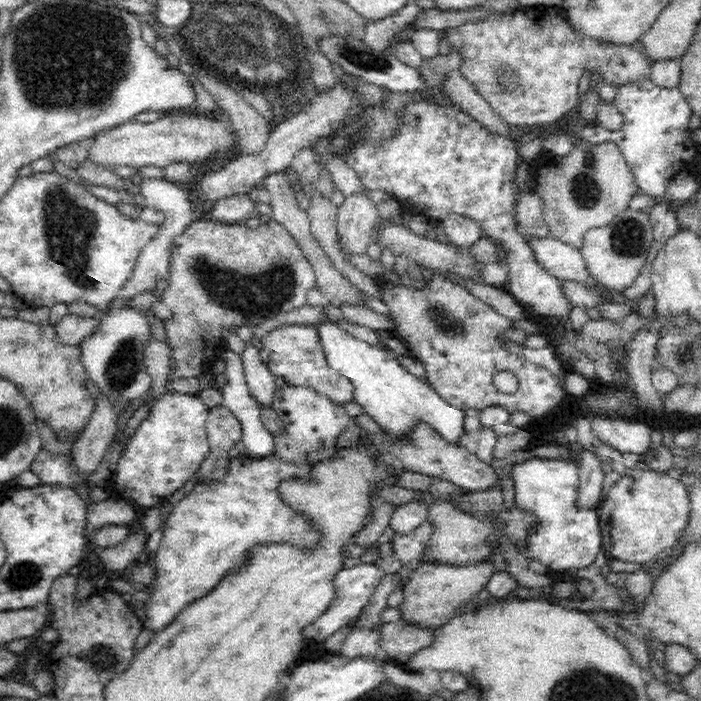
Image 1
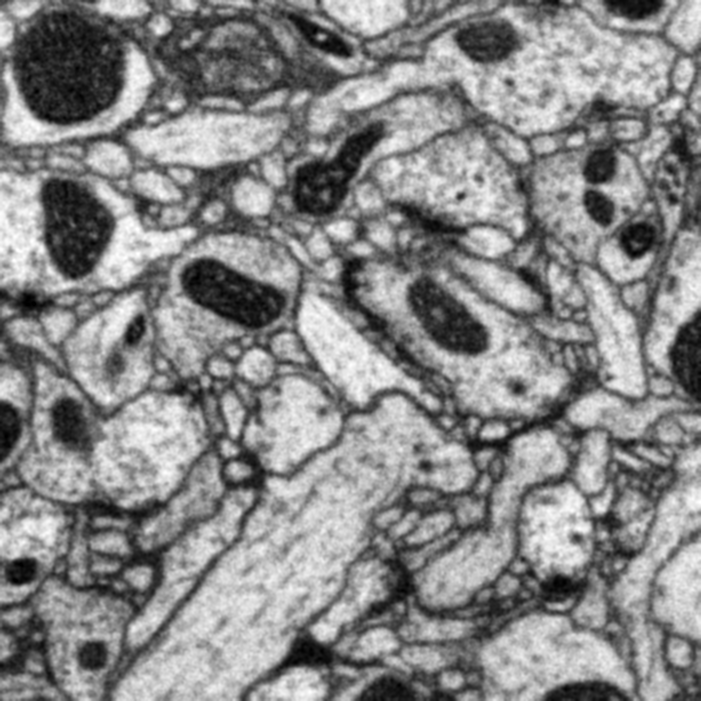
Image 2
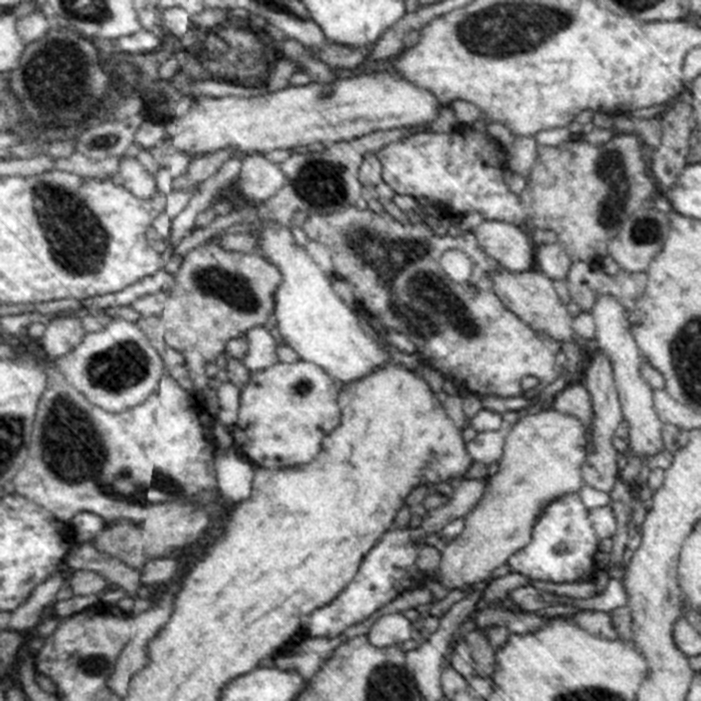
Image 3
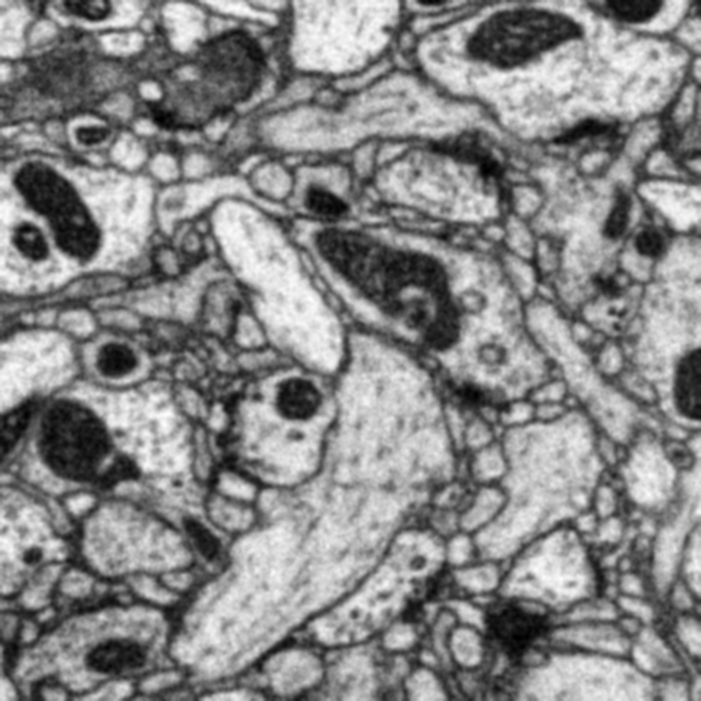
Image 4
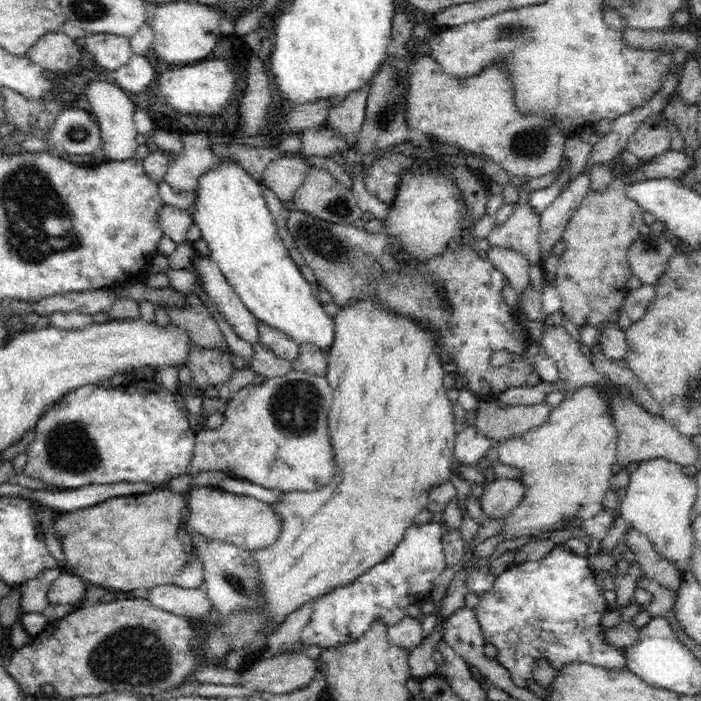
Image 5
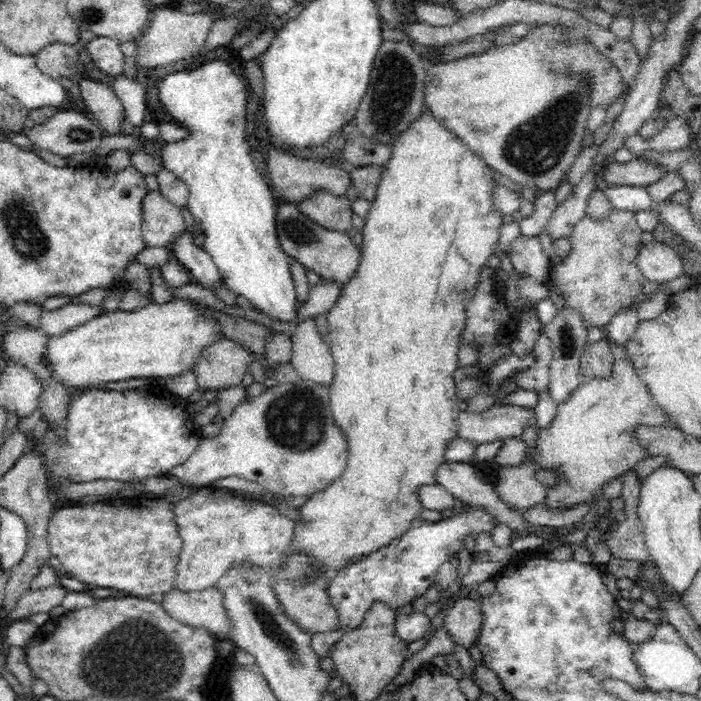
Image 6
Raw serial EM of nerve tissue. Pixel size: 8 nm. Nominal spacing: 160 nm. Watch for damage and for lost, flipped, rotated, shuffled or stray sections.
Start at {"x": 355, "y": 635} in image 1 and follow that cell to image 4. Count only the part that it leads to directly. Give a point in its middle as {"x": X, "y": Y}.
{"x": 402, "y": 636}

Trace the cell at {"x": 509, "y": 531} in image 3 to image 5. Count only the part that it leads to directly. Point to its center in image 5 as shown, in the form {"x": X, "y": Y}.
{"x": 567, "y": 464}

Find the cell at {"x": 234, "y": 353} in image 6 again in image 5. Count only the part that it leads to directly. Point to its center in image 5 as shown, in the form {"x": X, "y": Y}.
{"x": 210, "y": 368}

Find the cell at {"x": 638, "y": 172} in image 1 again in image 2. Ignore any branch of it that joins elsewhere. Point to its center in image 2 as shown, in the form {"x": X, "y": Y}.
{"x": 659, "y": 140}

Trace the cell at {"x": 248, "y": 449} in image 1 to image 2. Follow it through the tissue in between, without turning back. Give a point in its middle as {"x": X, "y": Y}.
{"x": 233, "y": 412}

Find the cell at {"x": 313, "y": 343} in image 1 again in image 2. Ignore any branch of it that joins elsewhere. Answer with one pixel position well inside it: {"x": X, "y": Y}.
{"x": 285, "y": 345}

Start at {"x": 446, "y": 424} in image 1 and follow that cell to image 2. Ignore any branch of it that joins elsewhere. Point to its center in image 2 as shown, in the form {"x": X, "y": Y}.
{"x": 362, "y": 372}

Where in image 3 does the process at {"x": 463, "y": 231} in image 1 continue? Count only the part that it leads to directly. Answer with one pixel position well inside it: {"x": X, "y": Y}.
{"x": 515, "y": 251}

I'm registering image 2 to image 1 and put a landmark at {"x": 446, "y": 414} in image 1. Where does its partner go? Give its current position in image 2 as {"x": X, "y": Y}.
{"x": 439, "y": 411}

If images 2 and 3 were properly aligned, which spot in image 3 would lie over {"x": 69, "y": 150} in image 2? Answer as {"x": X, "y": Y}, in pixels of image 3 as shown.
{"x": 68, "y": 160}

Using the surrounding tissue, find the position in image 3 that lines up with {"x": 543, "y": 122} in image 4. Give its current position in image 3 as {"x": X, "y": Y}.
{"x": 544, "y": 112}

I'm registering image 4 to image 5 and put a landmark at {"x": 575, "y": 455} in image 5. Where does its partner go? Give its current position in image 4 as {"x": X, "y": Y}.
{"x": 575, "y": 455}

